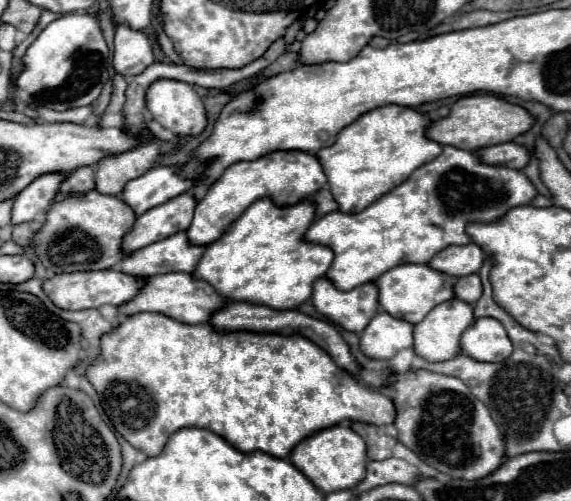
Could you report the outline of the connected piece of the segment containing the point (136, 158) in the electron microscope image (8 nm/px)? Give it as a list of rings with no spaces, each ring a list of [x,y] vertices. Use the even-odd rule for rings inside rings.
[[[150,139],[134,151],[102,159],[96,171],[96,191],[104,195],[120,195],[130,179],[144,175],[156,165],[158,155],[160,145]]]

